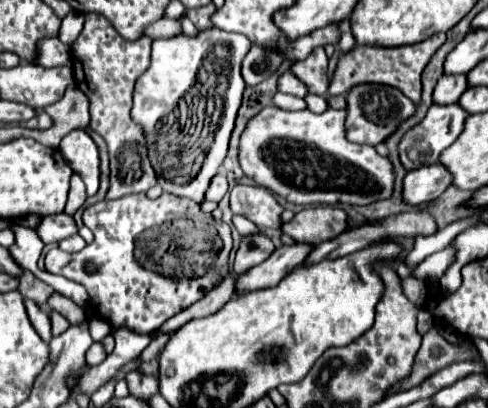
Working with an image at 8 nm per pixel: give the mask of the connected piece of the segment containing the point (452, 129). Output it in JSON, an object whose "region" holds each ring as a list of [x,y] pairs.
{"region":[[[453,103],[453,105],[431,105],[427,115],[423,117],[423,121],[417,123],[415,127],[411,127],[399,143],[399,159],[401,159],[403,167],[409,171],[409,169],[417,169],[423,165],[437,163],[439,153],[443,149],[447,149],[463,131],[465,119],[467,119],[467,111],[463,111],[457,103]]]}

